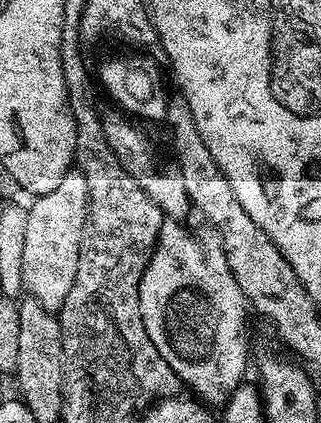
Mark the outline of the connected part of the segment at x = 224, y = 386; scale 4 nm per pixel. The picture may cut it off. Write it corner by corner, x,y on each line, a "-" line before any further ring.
179,221
164,222
163,228
159,231
159,239
155,242
155,250
151,252
151,257
147,260
147,268
143,270
143,276
139,282
139,308
141,309
141,321
145,321
145,333
149,333
149,341
153,341
153,345
157,345
157,353
161,353
161,357
165,357
165,361
171,366
173,373
178,376
180,384
187,386
188,383
196,391
194,394
204,404
222,405
226,403
239,384
244,382
246,376
243,375
247,371
247,333
244,316
247,311
249,312
249,304
241,293
241,289
229,269
223,248
219,246
218,242
211,241
207,248
203,248
202,241
193,232
186,231

